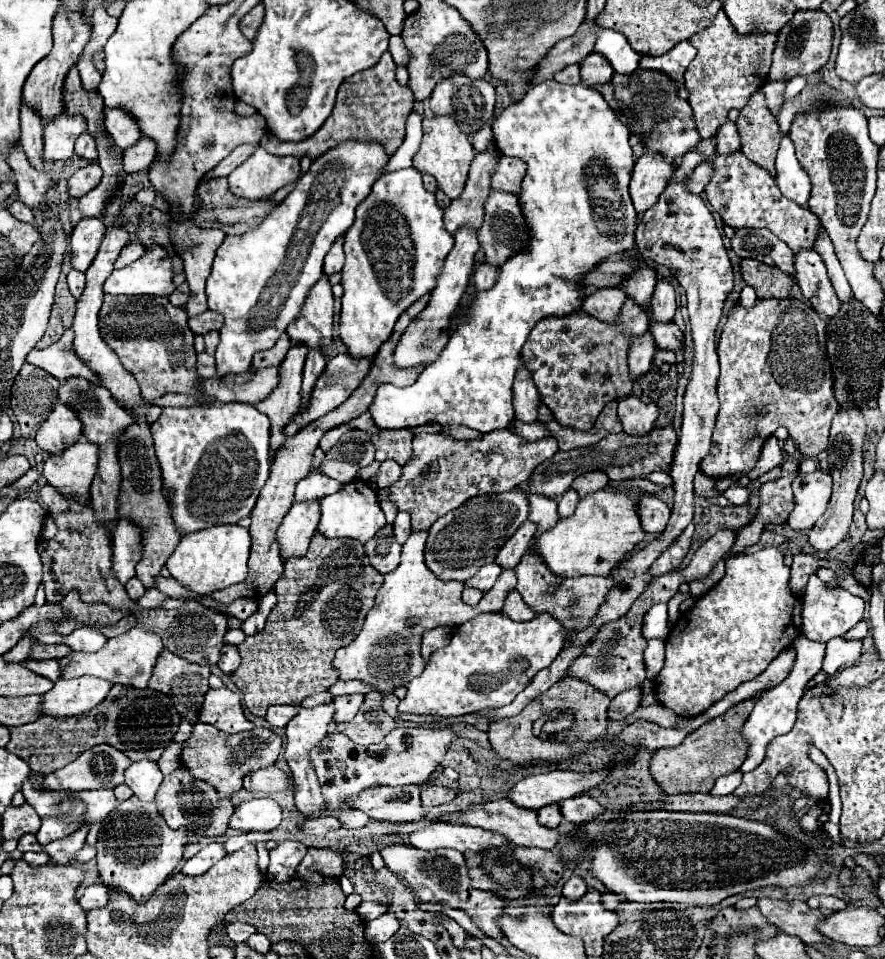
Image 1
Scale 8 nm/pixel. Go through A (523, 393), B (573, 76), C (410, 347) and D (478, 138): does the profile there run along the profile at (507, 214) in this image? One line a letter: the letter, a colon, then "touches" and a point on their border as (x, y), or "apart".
A: apart
B: apart
C: touches (477, 240)
D: apart

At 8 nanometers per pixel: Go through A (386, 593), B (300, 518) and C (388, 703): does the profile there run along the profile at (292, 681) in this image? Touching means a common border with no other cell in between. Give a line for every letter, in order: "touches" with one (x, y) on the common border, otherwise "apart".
A: touches (359, 630)
B: touches (305, 552)
C: apart

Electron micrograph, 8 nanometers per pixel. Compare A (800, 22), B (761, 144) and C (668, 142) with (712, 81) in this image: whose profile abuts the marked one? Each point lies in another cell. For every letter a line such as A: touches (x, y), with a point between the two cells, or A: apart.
A: touches (771, 56)
B: touches (749, 96)
C: touches (693, 118)

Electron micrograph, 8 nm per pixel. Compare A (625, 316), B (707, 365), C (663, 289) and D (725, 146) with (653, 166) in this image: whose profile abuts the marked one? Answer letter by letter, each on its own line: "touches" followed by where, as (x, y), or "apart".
A: apart
B: touches (657, 199)
C: apart
D: apart

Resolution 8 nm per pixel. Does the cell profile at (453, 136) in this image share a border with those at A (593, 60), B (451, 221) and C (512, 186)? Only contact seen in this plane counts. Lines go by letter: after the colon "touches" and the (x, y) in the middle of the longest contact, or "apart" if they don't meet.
A: apart
B: touches (467, 177)
C: apart

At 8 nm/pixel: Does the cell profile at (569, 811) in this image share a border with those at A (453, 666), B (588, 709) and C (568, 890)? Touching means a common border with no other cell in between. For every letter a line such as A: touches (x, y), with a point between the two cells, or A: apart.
A: apart
B: apart
C: apart

